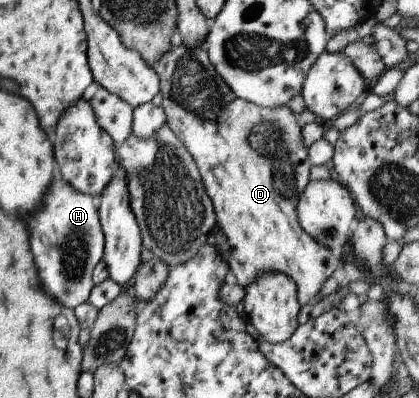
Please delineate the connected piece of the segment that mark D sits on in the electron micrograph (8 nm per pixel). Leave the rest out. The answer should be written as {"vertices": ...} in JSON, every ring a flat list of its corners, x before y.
{"vertices":[[206,39,194,49,184,47,184,41,179,46,172,45,170,51,164,53,152,68,159,77,159,91,163,98,161,106,168,127,192,155,204,189,211,199,217,223,229,243,231,279,246,287,268,271,280,271,294,279,300,305,309,304,343,259,336,259,331,249,316,243,298,223,296,205,311,180,311,163,309,147,304,145,301,127,296,122,297,115,288,105,268,109,240,99,210,63]]}

